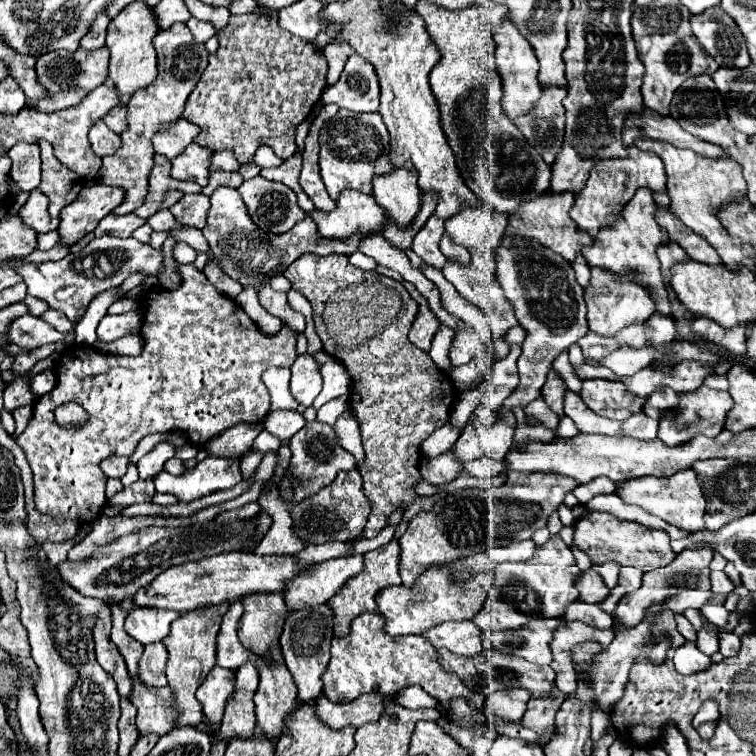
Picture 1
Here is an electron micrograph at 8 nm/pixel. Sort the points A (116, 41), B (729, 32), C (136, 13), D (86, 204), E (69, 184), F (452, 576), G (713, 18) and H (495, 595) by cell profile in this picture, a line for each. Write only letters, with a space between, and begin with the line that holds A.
A C
B G
D
E
F
H

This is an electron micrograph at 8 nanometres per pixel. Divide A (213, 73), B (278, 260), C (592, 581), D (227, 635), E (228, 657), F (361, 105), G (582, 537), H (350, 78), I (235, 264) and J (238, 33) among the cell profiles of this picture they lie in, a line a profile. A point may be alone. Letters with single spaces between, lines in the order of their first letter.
A J
B I
C
D E
F H
G

